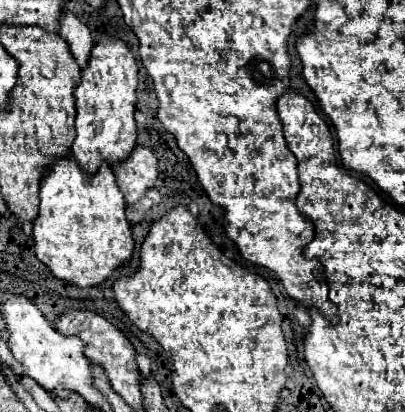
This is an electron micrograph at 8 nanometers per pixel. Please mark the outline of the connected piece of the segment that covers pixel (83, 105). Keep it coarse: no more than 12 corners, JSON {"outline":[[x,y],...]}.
{"outline":[[104,35],[74,87],[72,155],[92,173],[136,145],[138,63]]}

